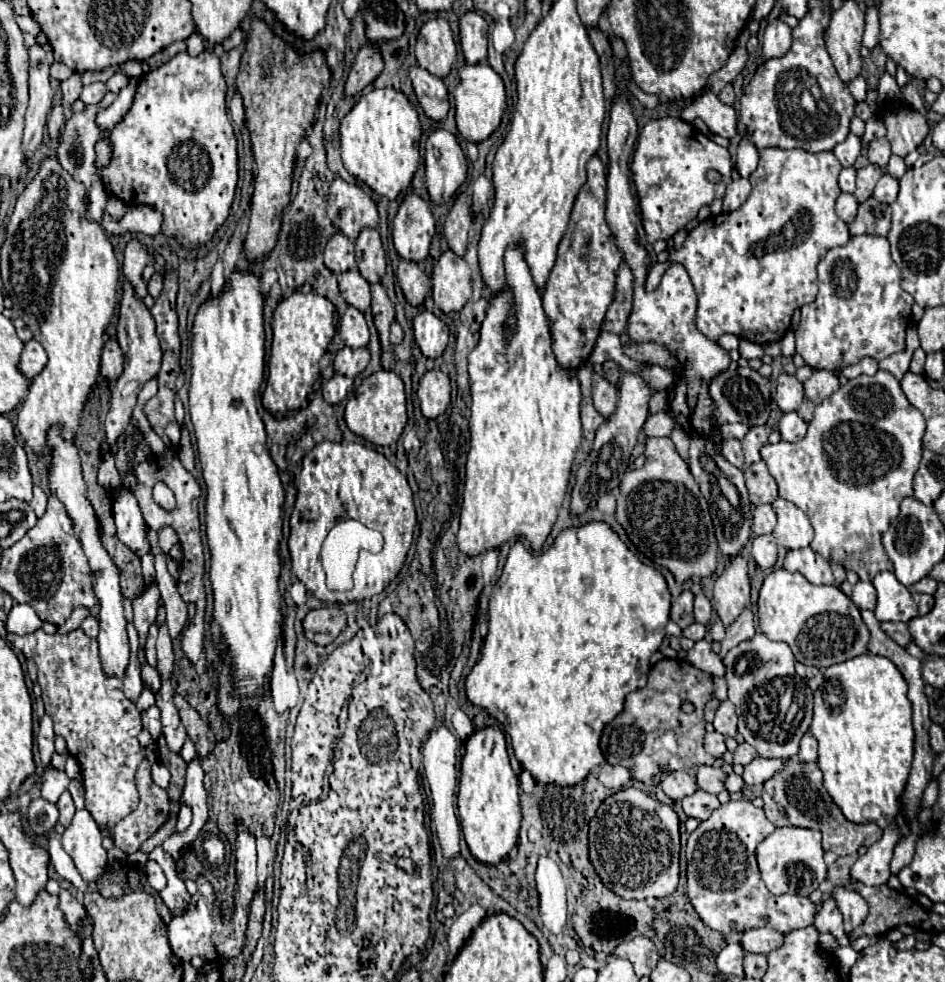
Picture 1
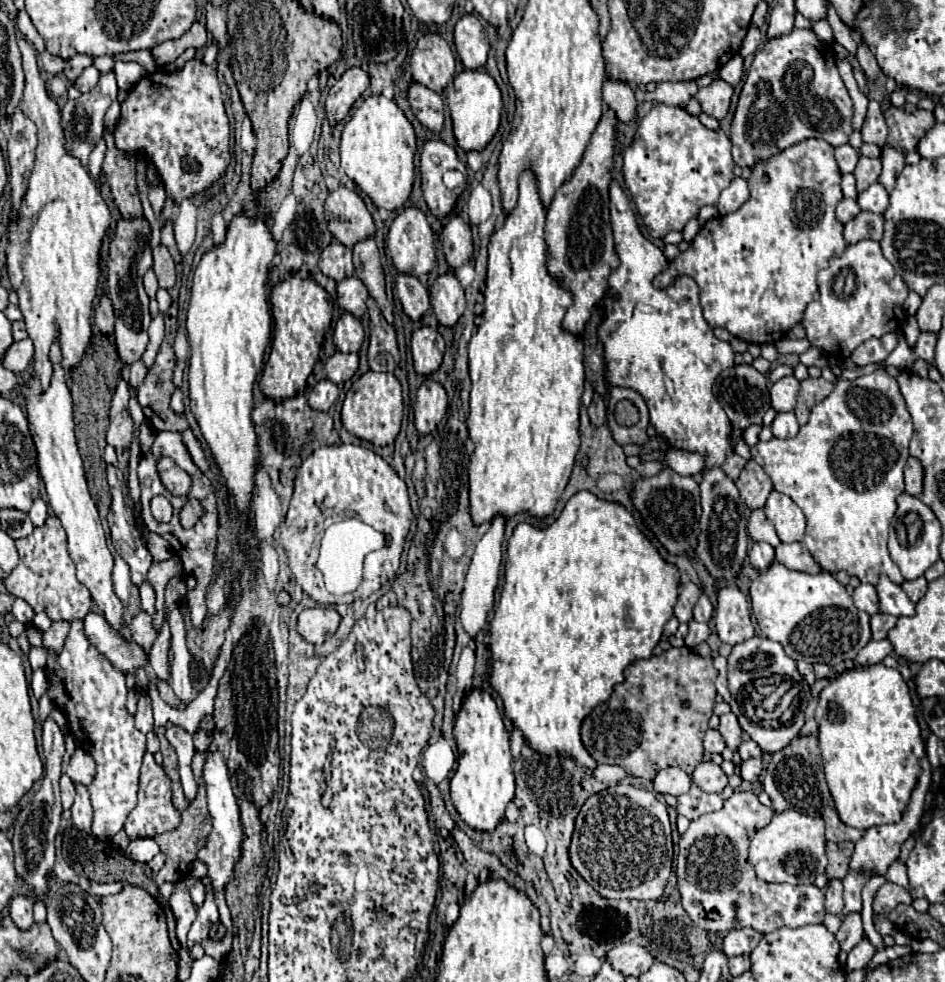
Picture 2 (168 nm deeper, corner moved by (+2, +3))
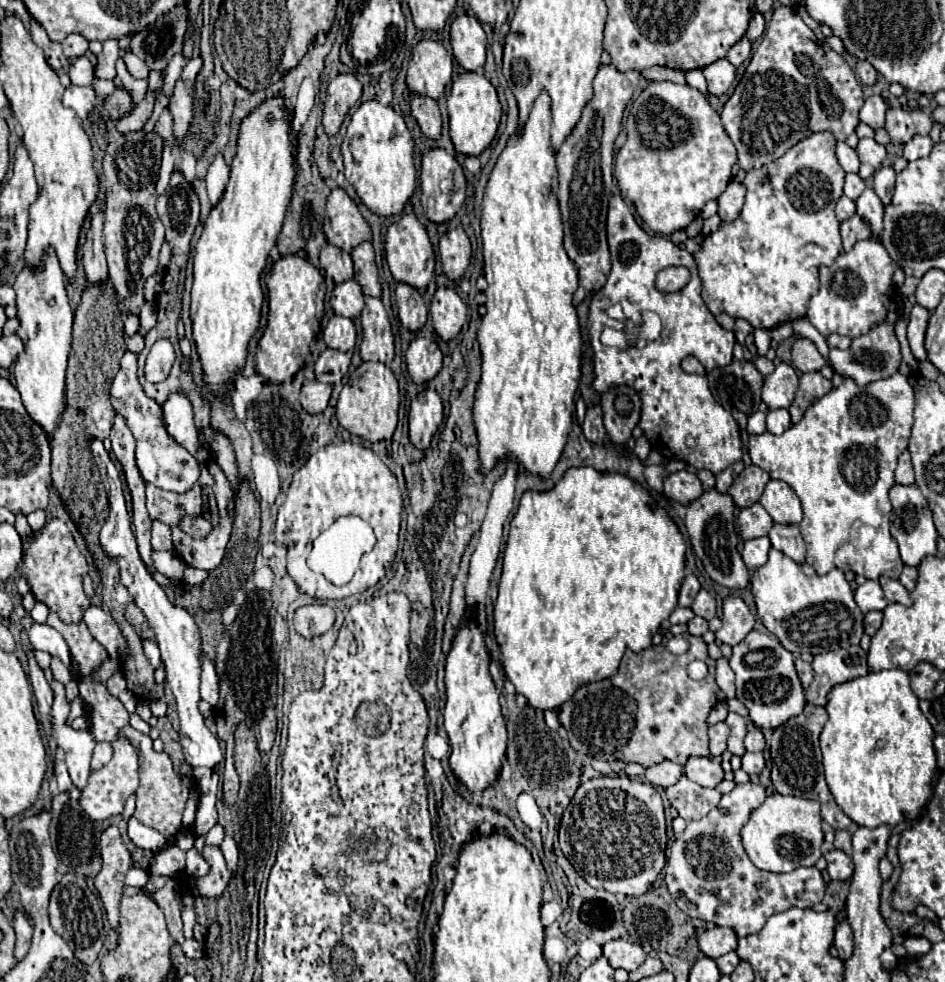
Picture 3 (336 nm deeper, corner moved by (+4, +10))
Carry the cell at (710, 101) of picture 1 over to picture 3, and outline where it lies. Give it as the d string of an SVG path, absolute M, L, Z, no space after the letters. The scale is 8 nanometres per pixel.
M726 59L714 61L712 65L704 67L702 73L708 81L708 93L716 95L716 97L724 95L730 89L730 85L734 83L734 77L736 77L736 69Z

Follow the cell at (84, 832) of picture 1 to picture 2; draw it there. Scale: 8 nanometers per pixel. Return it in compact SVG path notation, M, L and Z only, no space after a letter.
M76 784L76 798L74 798L74 804L72 804L72 822L74 822L76 828L90 834L92 806L90 806L88 788L84 784Z

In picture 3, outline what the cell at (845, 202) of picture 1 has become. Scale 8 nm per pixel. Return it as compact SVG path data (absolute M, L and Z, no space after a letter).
M842 195L842 197L838 199L838 203L836 203L836 217L838 217L840 221L846 221L846 219L850 219L854 213L856 213L854 201L848 199L846 195Z

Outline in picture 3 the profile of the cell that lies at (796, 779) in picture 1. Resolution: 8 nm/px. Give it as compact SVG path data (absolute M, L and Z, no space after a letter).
M806 705L804 711L798 717L788 719L782 727L778 727L772 735L770 741L770 757L772 757L772 785L774 791L780 795L792 795L792 797L802 797L810 801L818 801L822 805L822 819L834 829L842 831L852 825L852 821L840 811L836 801L832 799L832 793L828 791L826 779L824 779L824 769L822 769L822 753L818 745L820 731L826 723L828 715L824 707L812 707Z

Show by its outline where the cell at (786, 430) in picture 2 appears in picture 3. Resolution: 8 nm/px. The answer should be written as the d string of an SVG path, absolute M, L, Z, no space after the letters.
M772 409L772 411L768 413L766 427L768 427L768 431L774 433L774 435L782 435L784 431L788 431L788 429L792 427L788 409Z

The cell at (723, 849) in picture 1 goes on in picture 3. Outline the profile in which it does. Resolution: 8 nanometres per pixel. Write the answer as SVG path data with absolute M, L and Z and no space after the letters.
M754 783L736 785L730 793L722 795L718 807L714 807L708 815L704 815L698 821L688 821L684 833L678 835L674 845L670 847L670 857L668 857L668 865L666 865L664 879L666 879L666 887L672 895L672 899L676 901L676 905L694 919L732 927L738 937L746 937L750 933L760 931L766 925L766 921L780 911L788 911L792 907L806 909L806 907L820 903L824 897L824 891L826 891L822 873L816 867L808 867L808 869L800 867L790 873L768 873L768 871L762 871L752 865L752 861L748 859L748 855L742 847L740 831L748 823L750 813L756 807L760 807L764 803L764 799L766 799L766 791L762 785L754 785Z

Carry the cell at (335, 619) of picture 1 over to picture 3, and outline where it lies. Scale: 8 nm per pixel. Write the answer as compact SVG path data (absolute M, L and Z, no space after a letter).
M326 603L304 605L298 607L294 613L294 627L306 639L326 633L332 625L334 625L334 609L328 607Z

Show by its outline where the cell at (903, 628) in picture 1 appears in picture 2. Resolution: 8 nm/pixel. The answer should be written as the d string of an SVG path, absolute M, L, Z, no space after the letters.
M874 614L870 618L870 626L872 626L872 638L874 640L884 640L888 636L888 630L892 630L896 626L896 616L890 614Z

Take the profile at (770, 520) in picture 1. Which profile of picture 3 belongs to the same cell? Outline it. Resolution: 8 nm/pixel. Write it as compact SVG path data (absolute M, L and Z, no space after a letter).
M760 503L740 509L738 527L740 527L742 539L756 539L756 537L768 535L772 525L774 525L772 517L766 513L766 509Z

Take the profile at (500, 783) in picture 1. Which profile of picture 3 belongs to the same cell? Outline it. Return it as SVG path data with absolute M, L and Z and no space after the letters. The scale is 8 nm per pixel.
M476 617L462 621L452 651L446 657L446 709L444 727L450 737L450 767L454 777L472 793L488 789L506 761L506 719L500 709L500 697L488 671L488 649L478 629Z

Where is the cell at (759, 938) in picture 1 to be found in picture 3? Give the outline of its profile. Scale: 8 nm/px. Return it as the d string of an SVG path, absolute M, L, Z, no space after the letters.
M712 927L698 937L700 951L712 959L734 951L736 945L738 945L738 935L730 927Z

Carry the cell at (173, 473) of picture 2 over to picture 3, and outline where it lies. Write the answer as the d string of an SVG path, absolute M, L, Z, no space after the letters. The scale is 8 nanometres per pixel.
M128 351L124 353L120 371L112 381L112 391L110 391L112 405L118 413L126 417L126 423L132 429L132 435L136 437L136 463L138 463L138 469L144 481L154 483L156 487L164 491L184 493L198 481L198 475L200 475L198 463L188 451L184 451L178 443L174 443L174 439L164 431L160 405L154 399L148 399L142 391L142 385L138 383L138 377L136 377L138 361L136 359L138 357L134 353L128 353Z

